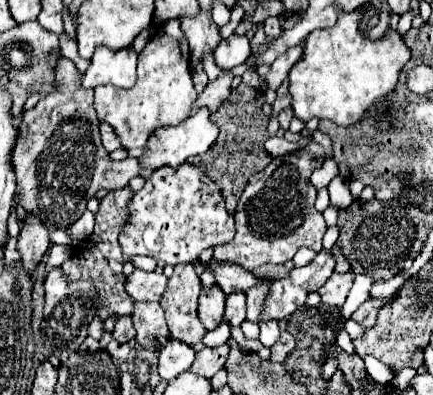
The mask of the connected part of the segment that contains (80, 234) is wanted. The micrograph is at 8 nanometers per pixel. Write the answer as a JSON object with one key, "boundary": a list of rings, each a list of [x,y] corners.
{"boundary":[[[84,211],[84,215],[66,233],[70,235],[70,239],[82,241],[82,239],[88,239],[90,237],[90,231],[92,229],[94,229],[94,213]]]}

